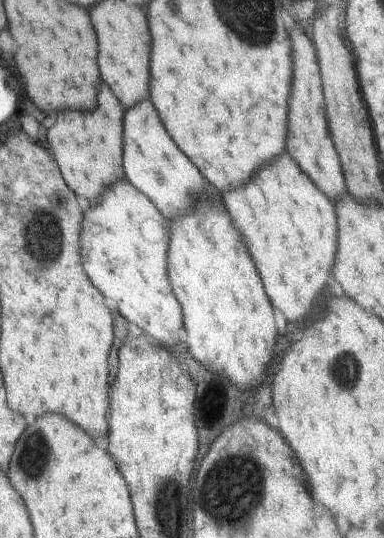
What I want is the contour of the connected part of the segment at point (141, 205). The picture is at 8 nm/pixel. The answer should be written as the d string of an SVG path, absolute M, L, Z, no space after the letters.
M126 177L113 183L102 193L101 199L92 204L86 203L87 225L83 225L83 265L87 265L87 273L91 273L91 281L103 289L105 297L117 301L119 313L147 331L155 341L164 347L175 345L179 341L179 331L183 327L181 306L173 291L170 277L167 277L167 243L170 243L169 221L161 210L141 193Z

